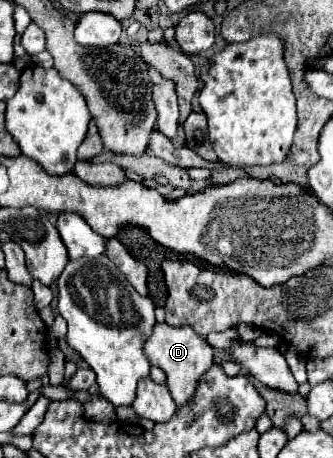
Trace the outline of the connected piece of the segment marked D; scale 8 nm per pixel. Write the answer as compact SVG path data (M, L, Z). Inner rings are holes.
M155 323L151 335L143 345L143 353L147 355L151 365L161 367L167 373L167 387L177 405L185 405L193 395L197 379L213 365L213 347L199 337L191 327L171 327L167 323Z

